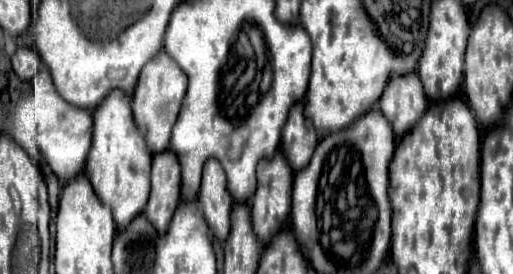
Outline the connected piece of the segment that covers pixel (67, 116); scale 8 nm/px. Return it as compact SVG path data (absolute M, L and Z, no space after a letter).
M40 70L30 80L30 92L24 96L26 102L34 106L34 118L36 118L36 144L44 158L48 160L54 174L66 182L68 178L82 172L86 164L86 156L92 142L92 114L82 112L82 108L74 108L72 104L66 104L62 96L58 96L52 76L48 70Z

